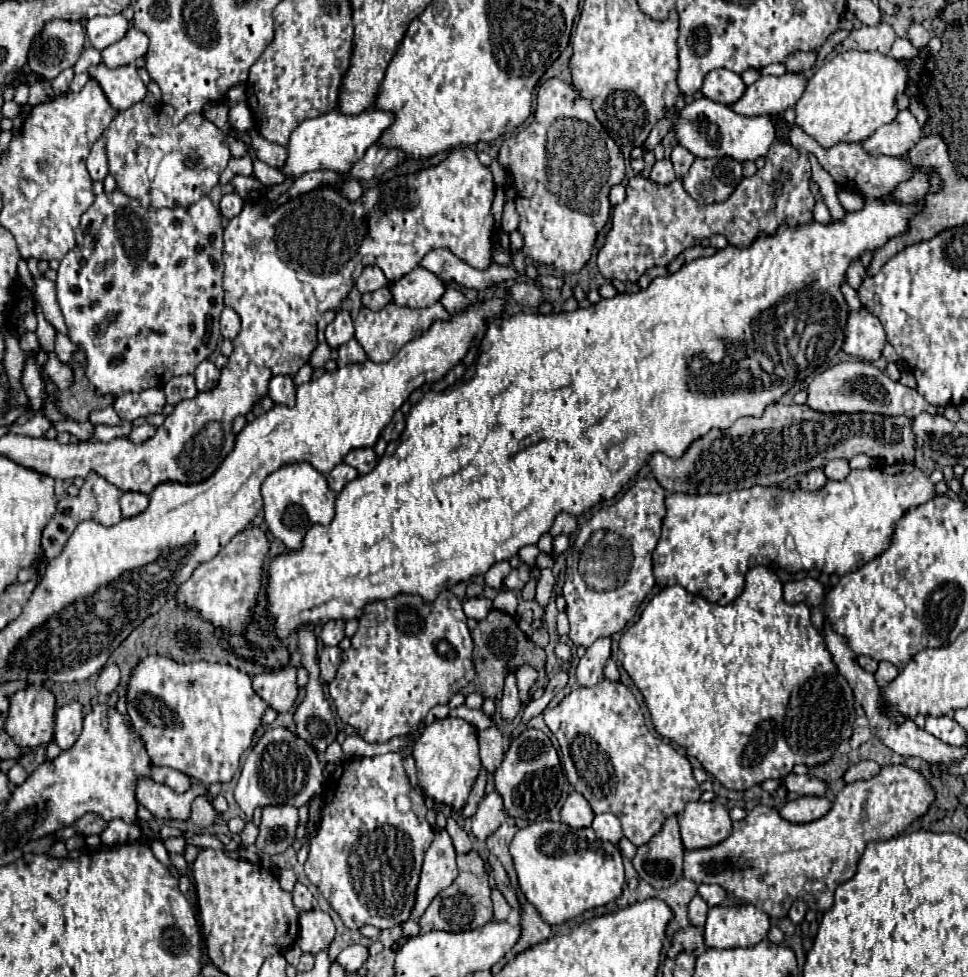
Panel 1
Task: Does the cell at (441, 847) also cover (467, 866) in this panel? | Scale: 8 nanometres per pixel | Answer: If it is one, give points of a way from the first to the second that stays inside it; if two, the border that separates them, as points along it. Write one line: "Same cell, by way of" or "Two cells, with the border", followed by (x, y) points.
Two cells, with the border (418, 921), (426, 912), (434, 897), (440, 891), (444, 891), (444, 889), (452, 885), (454, 879), (458, 876), (457, 853)

